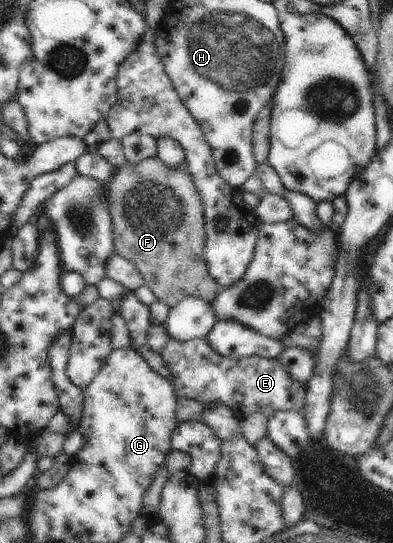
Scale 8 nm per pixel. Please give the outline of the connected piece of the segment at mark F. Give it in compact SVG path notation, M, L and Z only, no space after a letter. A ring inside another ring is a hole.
M157 156L138 164L127 162L106 186L113 222L114 252L134 263L143 276L144 284L156 295L157 300L167 304L170 309L186 297L200 297L212 303L222 288L210 276L203 257L207 234L202 199L184 167L169 167Z

